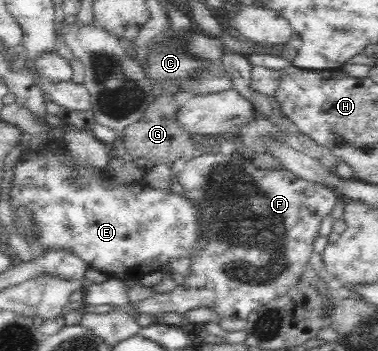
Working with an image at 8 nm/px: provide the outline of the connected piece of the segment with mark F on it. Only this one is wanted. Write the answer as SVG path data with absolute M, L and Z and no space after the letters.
M223 145L217 151L199 151L194 153L194 157L188 157L179 165L176 173L176 180L181 185L182 195L197 207L199 213L199 225L201 225L201 237L197 245L193 245L193 253L189 255L189 273L184 276L182 284L176 284L173 291L161 294L144 294L143 297L136 303L136 309L143 313L185 313L197 308L207 308L215 311L215 321L219 322L227 318L246 319L255 310L267 305L270 301L285 295L288 291L296 290L297 287L303 284L302 275L304 267L309 264L311 254L313 253L313 243L317 239L319 228L323 218L331 214L335 205L339 202L340 197L330 187L323 183L315 183L298 178L290 171L281 169L261 169L253 164L253 160L247 159L242 154L234 152L233 145Z

